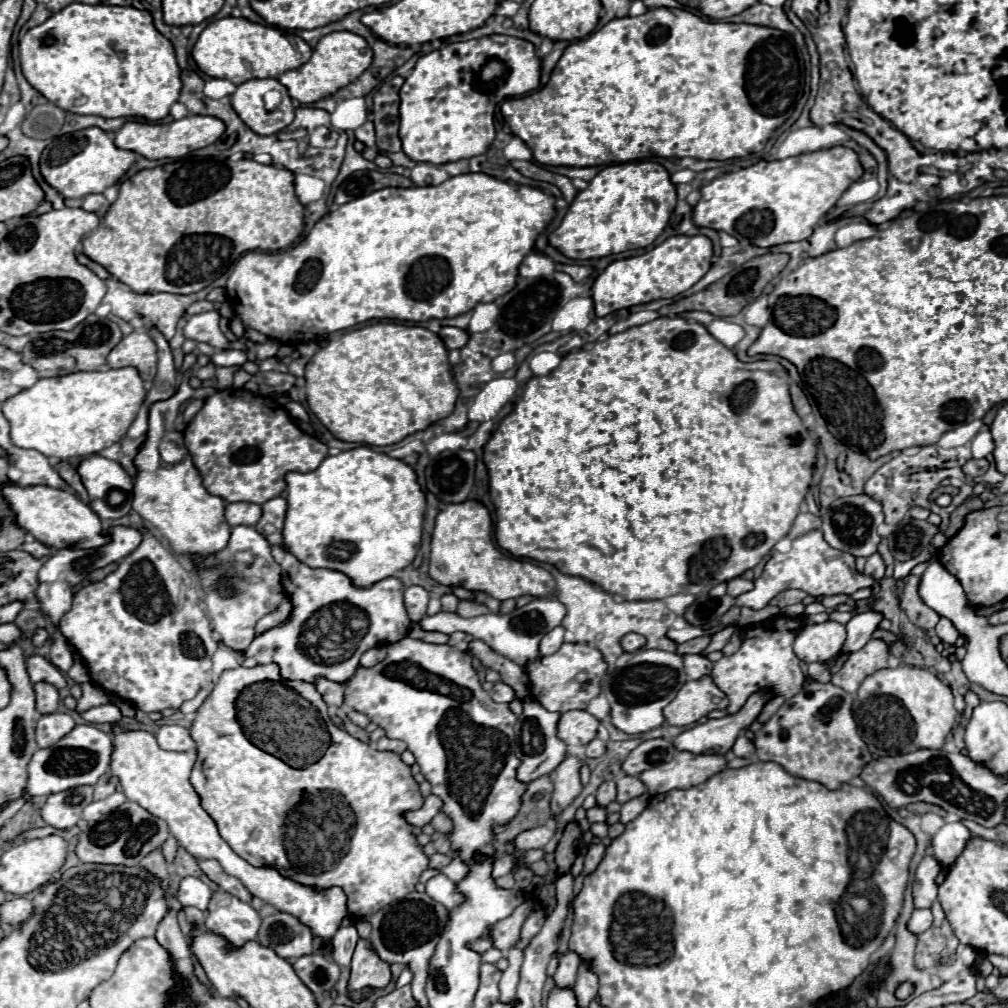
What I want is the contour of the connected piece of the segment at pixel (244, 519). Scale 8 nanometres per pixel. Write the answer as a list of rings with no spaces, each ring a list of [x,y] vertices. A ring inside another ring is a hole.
[[[236,502],[236,504],[226,504],[226,522],[230,526],[256,526],[262,516],[262,508],[258,504],[250,502]]]

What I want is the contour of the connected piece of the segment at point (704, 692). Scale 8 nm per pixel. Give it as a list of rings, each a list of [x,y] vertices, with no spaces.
[[[712,676],[688,680],[676,694],[676,698],[664,708],[666,722],[672,726],[690,726],[712,710],[726,712],[728,698],[714,684]]]

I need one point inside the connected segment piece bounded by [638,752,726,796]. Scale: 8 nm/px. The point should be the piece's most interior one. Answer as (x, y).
(685, 770)

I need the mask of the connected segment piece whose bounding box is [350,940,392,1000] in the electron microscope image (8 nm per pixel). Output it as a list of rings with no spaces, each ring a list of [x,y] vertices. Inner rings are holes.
[[[360,940],[352,958],[350,994],[354,1000],[362,998],[362,988],[384,988],[390,982],[390,966],[382,962],[366,940]]]

